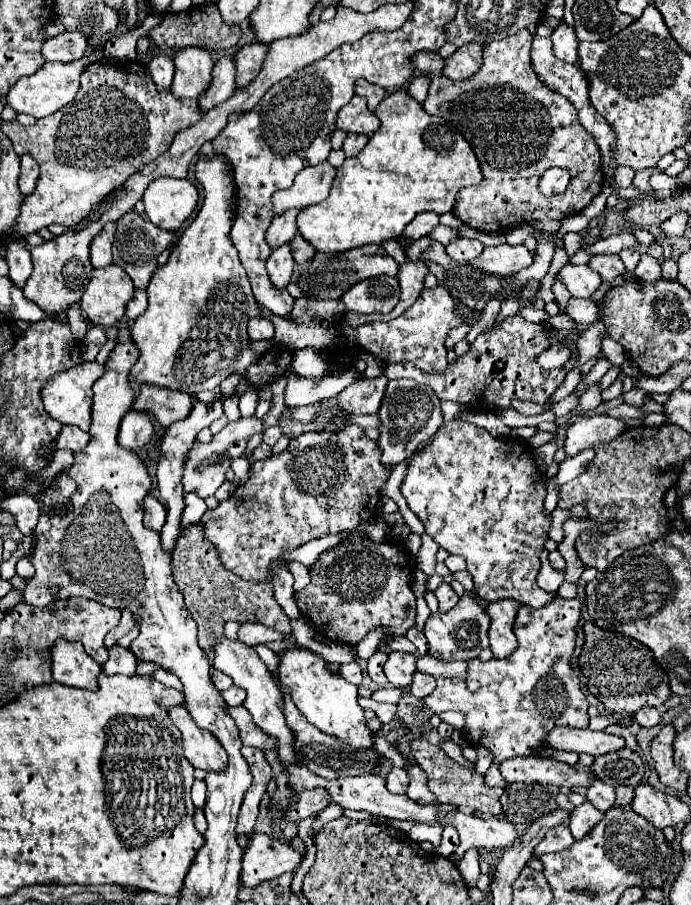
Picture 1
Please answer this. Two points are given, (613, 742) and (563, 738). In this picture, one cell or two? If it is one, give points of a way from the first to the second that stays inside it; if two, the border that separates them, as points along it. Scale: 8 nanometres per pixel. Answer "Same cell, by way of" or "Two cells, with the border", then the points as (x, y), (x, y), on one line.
Same cell, by way of (592, 741)

